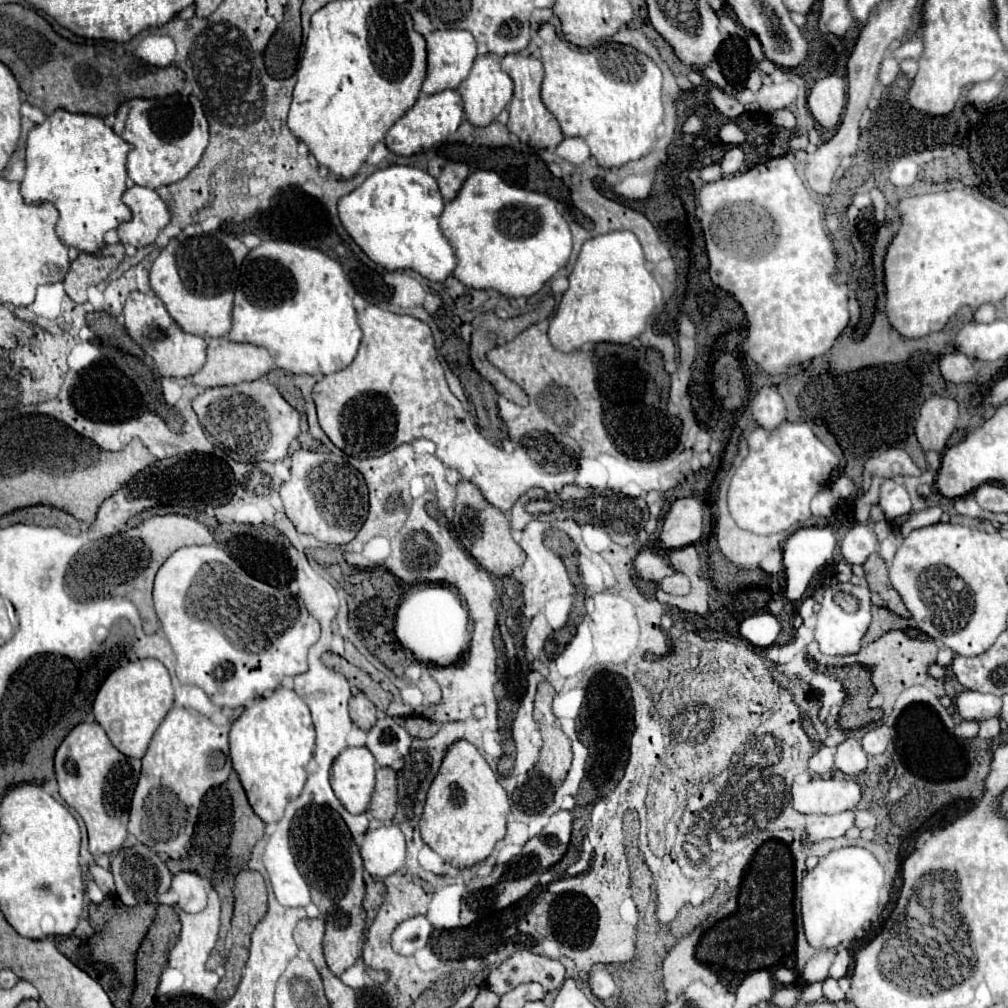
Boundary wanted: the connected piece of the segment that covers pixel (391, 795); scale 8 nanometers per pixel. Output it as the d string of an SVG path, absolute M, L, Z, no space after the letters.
M379 767L377 769L377 783L371 799L369 813L375 819L389 821L395 817L397 811L397 781L395 771L391 767Z

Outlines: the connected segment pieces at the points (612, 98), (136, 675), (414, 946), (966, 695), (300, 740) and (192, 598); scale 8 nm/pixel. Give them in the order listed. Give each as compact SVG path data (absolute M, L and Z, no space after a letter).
M541 23L539 27L539 37L543 39L543 45L541 45L541 61L543 61L543 69L545 69L545 77L543 77L543 85L541 85L541 99L545 103L545 107L555 115L555 119L559 121L561 125L561 131L565 137L569 135L577 135L581 139L585 139L585 143L589 145L591 149L591 155L593 159L597 161L597 165L601 167L621 167L625 165L627 161L633 161L633 159L641 159L643 155L647 155L657 139L657 127L661 125L663 121L663 103L661 103L661 71L659 67L647 57L643 55L641 51L633 49L631 45L621 45L621 43L603 43L595 49L581 49L581 47L575 47L571 45L569 41L561 39L557 33L555 33L555 27L549 25L549 23Z
M137 659L115 671L101 685L93 713L97 723L105 729L111 743L129 757L141 759L149 747L149 741L163 721L163 717L173 707L173 685L167 667L157 659Z
M417 915L403 921L391 935L393 951L399 955L413 955L415 951L423 949L431 937L431 923L427 917Z
M963 691L957 697L957 709L963 719L983 721L1001 713L1001 697L979 691Z
M279 687L271 697L255 699L251 705L245 707L243 715L231 725L229 745L231 745L233 769L239 773L239 779L247 791L253 811L265 823L279 821L283 817L287 803L301 795L303 785L307 781L307 763L311 761L313 751L315 751L315 729L311 723L309 707L293 689Z
M211 543L211 545L193 545L193 547L181 547L181 549L177 549L159 567L159 571L155 575L153 603L155 603L157 617L161 621L163 633L169 639L169 643L173 647L173 653L177 657L177 679L183 685L197 685L197 687L201 687L209 695L209 699L215 705L219 705L219 707L239 707L239 705L245 705L247 701L251 701L255 697L261 697L265 691L273 691L283 681L283 677L289 677L289 675L293 677L293 675L305 673L307 671L307 651L319 639L319 621L309 615L309 611L305 609L305 605L303 605L301 599L297 599L293 595L283 595L281 589L271 587L271 585L267 585L263 581L253 579L217 543Z

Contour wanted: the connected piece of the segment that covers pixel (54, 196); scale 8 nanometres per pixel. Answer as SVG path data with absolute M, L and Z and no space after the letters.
M57 109L41 125L35 125L27 137L25 177L21 195L25 203L53 203L59 211L57 237L83 253L97 253L105 241L103 235L131 219L129 207L121 201L127 189L125 161L131 145L123 141L101 117L69 113Z

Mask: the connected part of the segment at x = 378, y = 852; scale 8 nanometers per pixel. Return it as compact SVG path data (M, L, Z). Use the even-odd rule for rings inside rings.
M383 825L365 835L361 845L365 869L373 877L387 877L405 865L405 835L397 825Z

